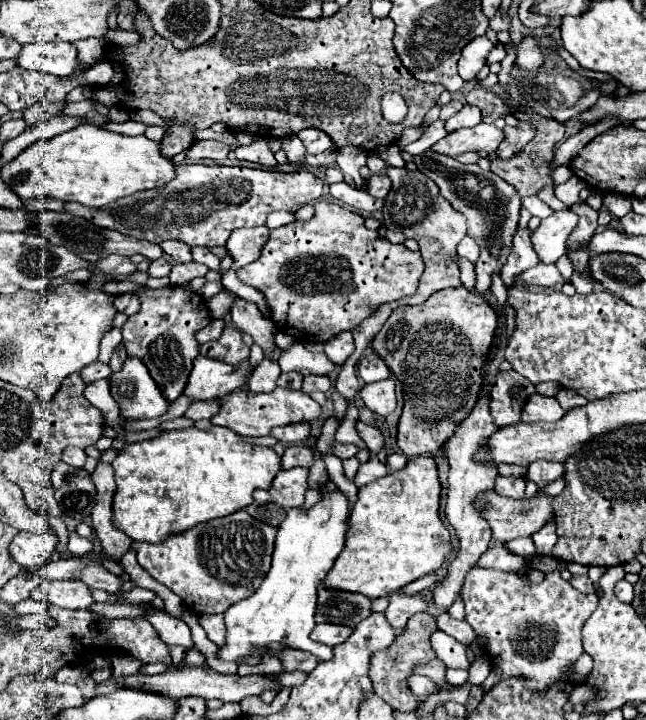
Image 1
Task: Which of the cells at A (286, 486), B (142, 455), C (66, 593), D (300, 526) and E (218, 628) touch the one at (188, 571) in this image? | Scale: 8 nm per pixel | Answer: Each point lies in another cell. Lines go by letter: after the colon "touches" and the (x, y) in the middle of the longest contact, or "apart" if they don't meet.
A: touches (257, 518)
B: touches (190, 527)
C: apart
D: touches (264, 575)
E: touches (211, 614)

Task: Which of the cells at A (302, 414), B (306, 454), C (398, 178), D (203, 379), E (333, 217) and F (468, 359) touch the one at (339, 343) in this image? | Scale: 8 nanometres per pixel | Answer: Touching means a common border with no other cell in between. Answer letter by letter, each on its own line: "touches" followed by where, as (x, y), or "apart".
A: apart
B: apart
C: touches (353, 341)
D: apart
E: touches (337, 334)
F: apart

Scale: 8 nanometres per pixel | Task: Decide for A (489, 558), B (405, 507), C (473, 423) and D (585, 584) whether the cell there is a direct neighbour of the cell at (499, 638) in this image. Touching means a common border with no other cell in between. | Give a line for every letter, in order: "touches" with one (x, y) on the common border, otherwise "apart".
A: touches (496, 569)
B: apart
C: touches (463, 579)
D: touches (579, 590)

